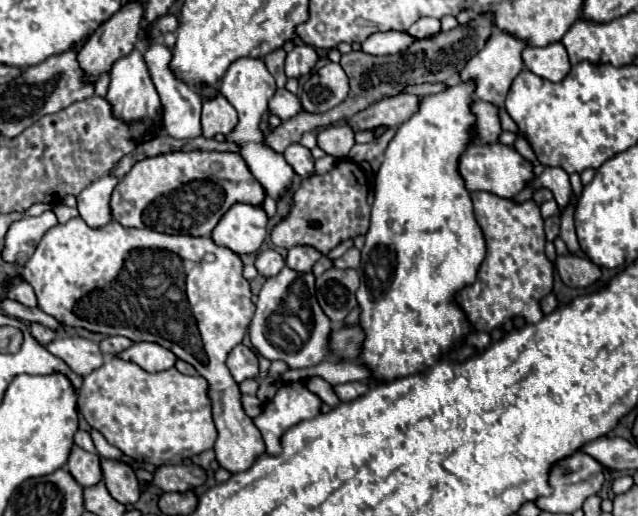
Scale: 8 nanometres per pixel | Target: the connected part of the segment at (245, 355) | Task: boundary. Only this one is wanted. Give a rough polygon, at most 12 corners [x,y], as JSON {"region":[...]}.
{"region":[[239,345],[231,351],[227,365],[237,383],[255,379],[257,355]]}

